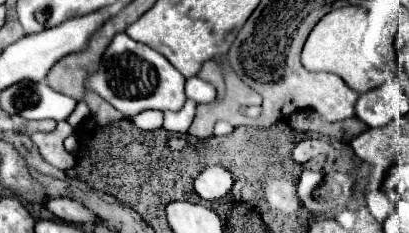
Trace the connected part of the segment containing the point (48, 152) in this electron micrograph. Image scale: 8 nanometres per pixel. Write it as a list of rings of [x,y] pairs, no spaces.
[[[59,121],[57,127],[49,133],[33,133],[31,139],[39,147],[43,159],[57,169],[67,169],[75,165],[75,157],[63,149],[63,141],[73,133],[73,127],[67,121]]]

